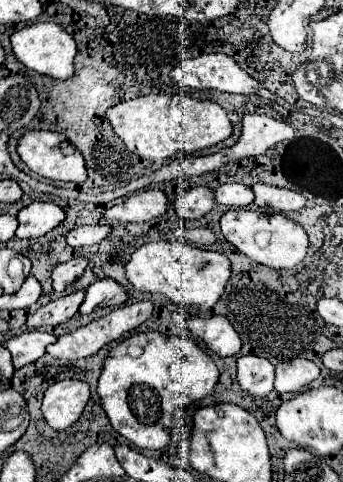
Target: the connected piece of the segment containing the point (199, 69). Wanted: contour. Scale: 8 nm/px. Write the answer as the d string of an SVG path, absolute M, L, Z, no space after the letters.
M207 53L187 59L171 71L171 79L179 87L189 89L217 89L243 95L271 95L247 71L243 71L233 57L223 53Z

